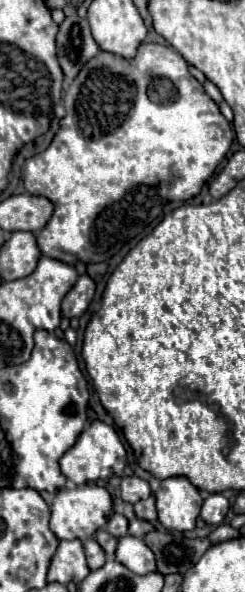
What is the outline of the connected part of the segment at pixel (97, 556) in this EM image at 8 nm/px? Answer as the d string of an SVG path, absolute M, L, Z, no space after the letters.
M95 538L85 540L85 542L83 542L83 548L85 548L85 556L87 556L87 566L89 566L91 570L97 570L97 568L101 568L101 566L105 564L107 556L105 556L103 548L97 544Z

